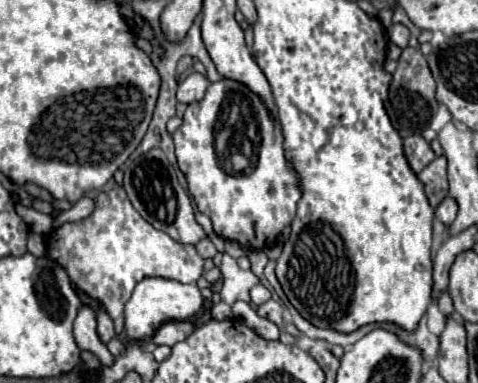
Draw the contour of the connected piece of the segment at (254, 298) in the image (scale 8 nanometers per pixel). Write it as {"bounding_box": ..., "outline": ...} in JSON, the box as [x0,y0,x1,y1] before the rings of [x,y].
{"bounding_box":[251,284,271,304],"outline":[[[257,284],[253,290],[251,290],[251,302],[253,304],[261,304],[261,302],[267,302],[271,298],[271,292],[263,286],[263,284]]]}

